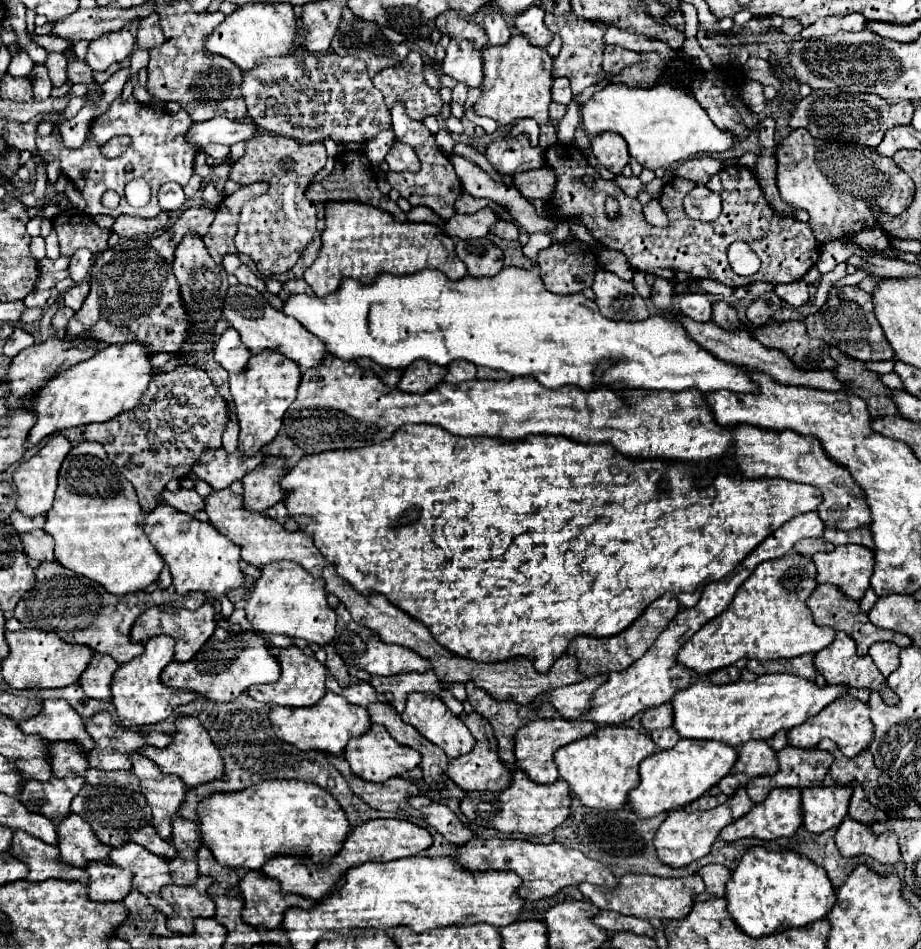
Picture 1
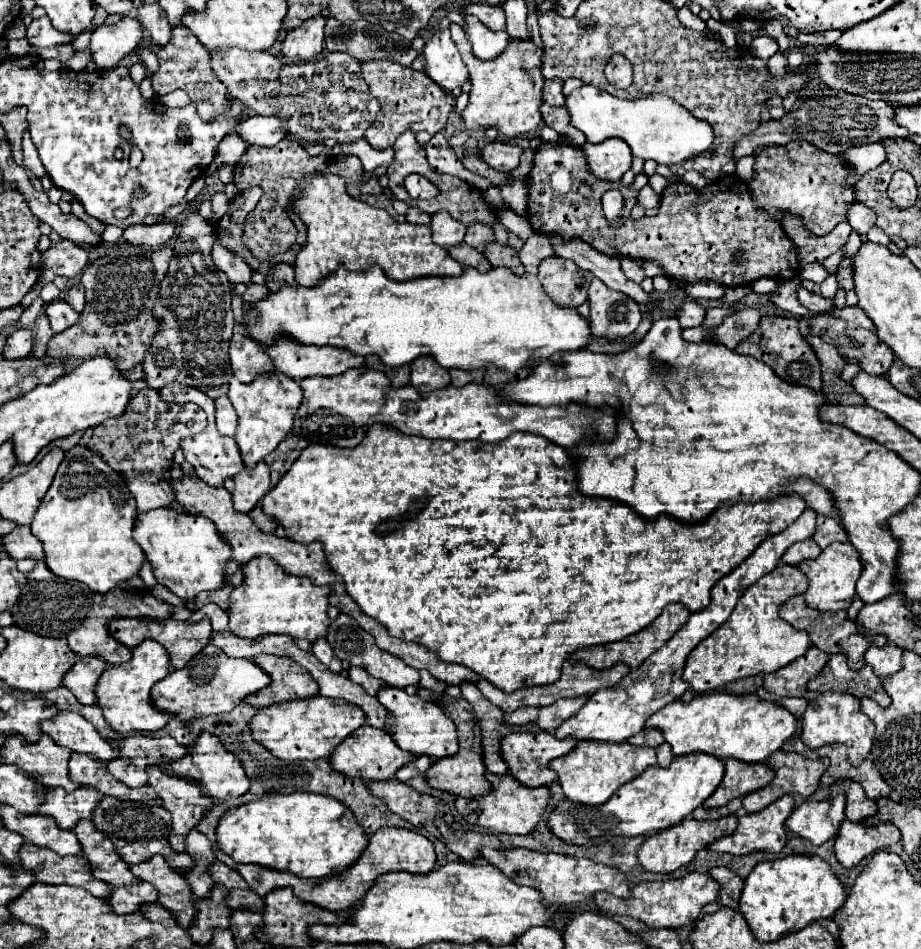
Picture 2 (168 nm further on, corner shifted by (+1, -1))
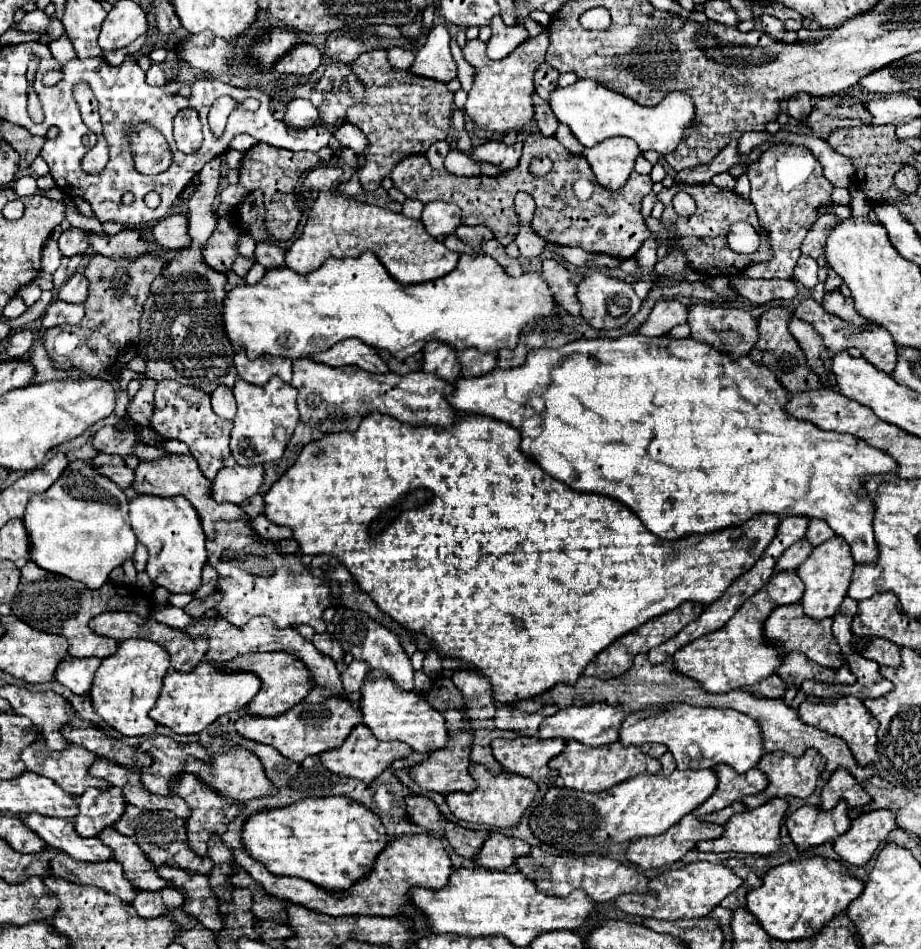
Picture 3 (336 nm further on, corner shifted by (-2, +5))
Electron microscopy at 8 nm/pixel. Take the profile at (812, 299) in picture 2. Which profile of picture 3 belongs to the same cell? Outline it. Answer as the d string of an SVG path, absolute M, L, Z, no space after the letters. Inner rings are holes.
M839 291L827 293L827 295L825 295L825 301L823 301L823 307L825 307L829 313L833 313L833 315L837 315L837 317L841 317L841 319L857 325L857 327L869 323L869 319L863 319L863 315L859 315L859 313L855 311L853 299L851 299L851 297L843 297Z

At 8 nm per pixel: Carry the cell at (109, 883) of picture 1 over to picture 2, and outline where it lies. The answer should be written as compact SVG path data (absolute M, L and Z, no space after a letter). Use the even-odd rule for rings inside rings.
M138 881L128 887L112 887L110 897L106 901L114 913L126 915L126 913L136 913L142 903L156 901L156 895L158 893L150 883Z

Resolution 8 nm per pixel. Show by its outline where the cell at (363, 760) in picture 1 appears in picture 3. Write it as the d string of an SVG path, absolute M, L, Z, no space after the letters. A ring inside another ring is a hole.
M361 723L357 725L351 735L343 741L341 747L331 749L327 753L321 755L321 763L323 767L327 767L331 773L335 775L343 775L343 777L353 777L365 783L371 783L375 777L379 777L391 763L393 759L403 759L409 757L413 753L413 749L407 743L401 741L379 741L375 739L375 735L371 735L371 731Z

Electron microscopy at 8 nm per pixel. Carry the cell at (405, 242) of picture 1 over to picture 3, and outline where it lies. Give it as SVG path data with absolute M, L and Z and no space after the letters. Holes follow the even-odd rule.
M327 165L307 173L303 191L313 193L315 199L301 237L285 253L285 265L289 269L305 275L321 267L329 257L359 257L365 251L373 251L391 277L401 285L433 281L455 269L459 253L449 251L439 239L427 235L419 219L409 219L401 213L357 201L355 197L345 197L335 189L335 183L341 175L341 167Z

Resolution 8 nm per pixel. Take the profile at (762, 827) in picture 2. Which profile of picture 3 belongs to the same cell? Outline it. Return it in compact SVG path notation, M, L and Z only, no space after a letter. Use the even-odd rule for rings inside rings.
M771 799L765 805L751 809L751 811L743 811L733 815L727 825L725 831L719 839L713 841L699 841L697 849L699 851L713 851L713 853L723 853L723 851L737 851L737 853L759 853L759 855L771 855L779 849L781 845L781 819L787 811L789 803L785 799Z

